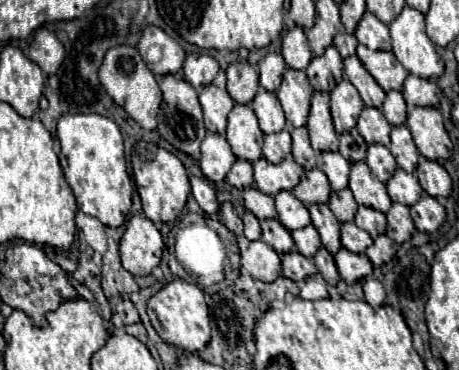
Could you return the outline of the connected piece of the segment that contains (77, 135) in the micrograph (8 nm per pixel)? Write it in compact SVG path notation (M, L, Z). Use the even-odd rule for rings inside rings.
M64 114L58 118L56 134L62 152L62 172L78 208L98 218L104 226L120 226L132 206L132 182L126 172L124 142L118 126L100 114Z

